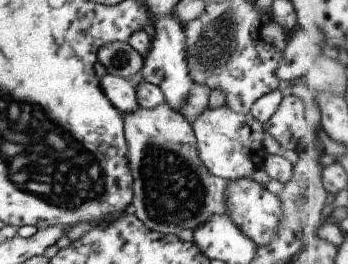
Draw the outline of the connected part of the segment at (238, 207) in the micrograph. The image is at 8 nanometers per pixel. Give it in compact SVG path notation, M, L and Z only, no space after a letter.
M249 177L228 181L224 190L225 212L223 215L257 246L268 243L276 234L276 228L282 213L276 195L269 193Z

